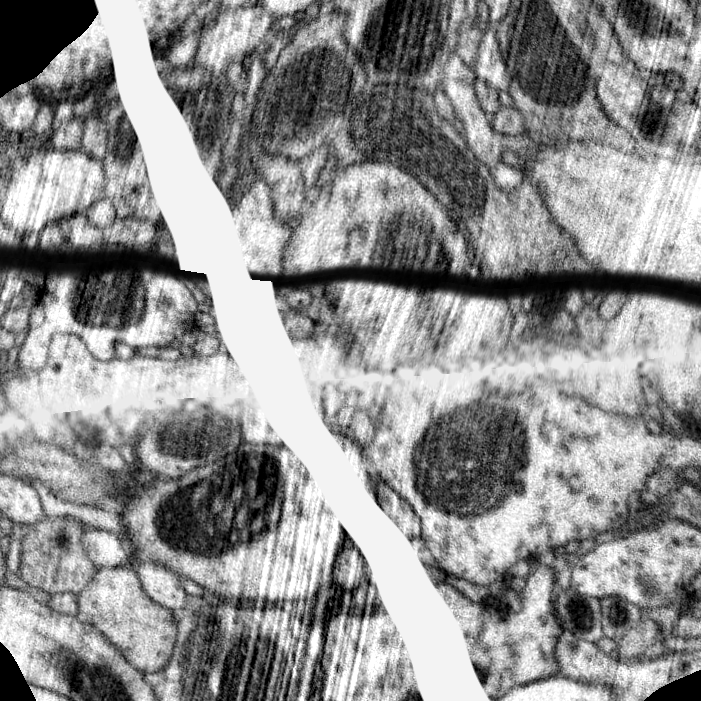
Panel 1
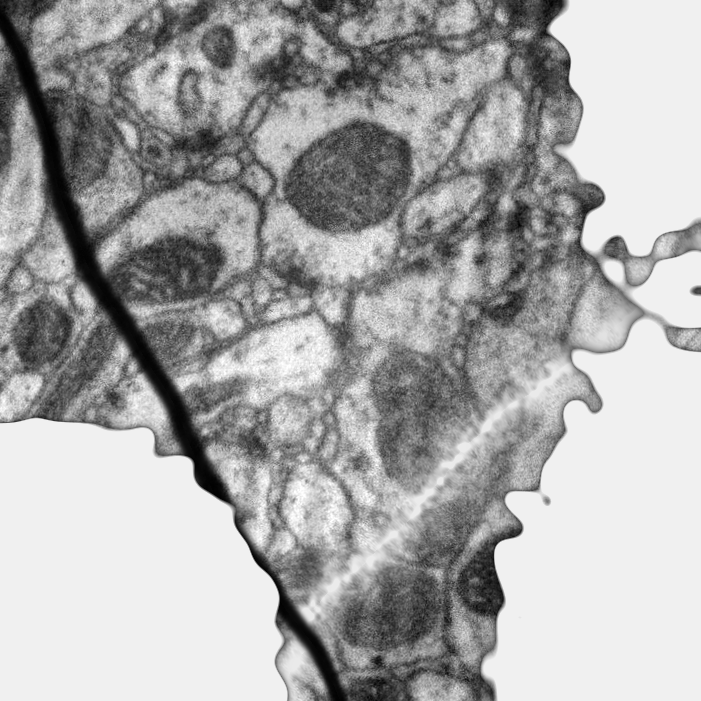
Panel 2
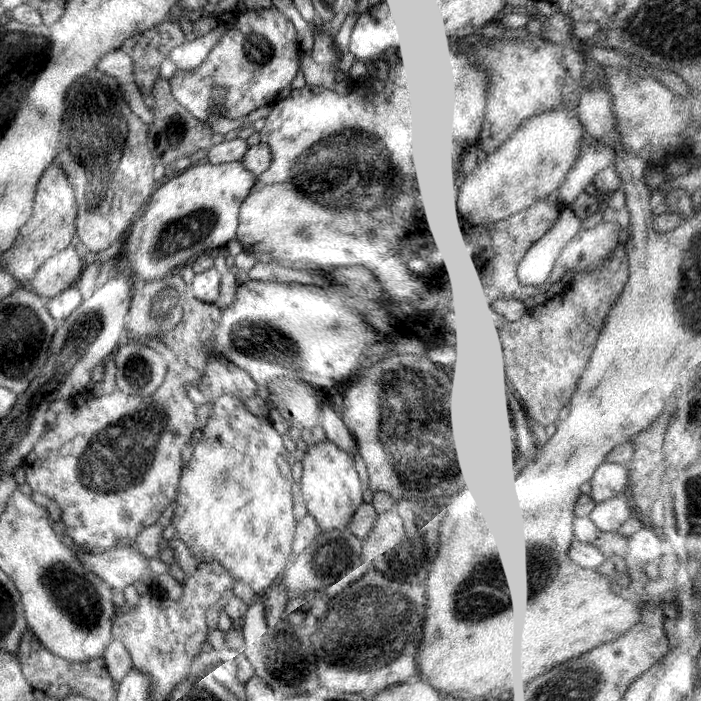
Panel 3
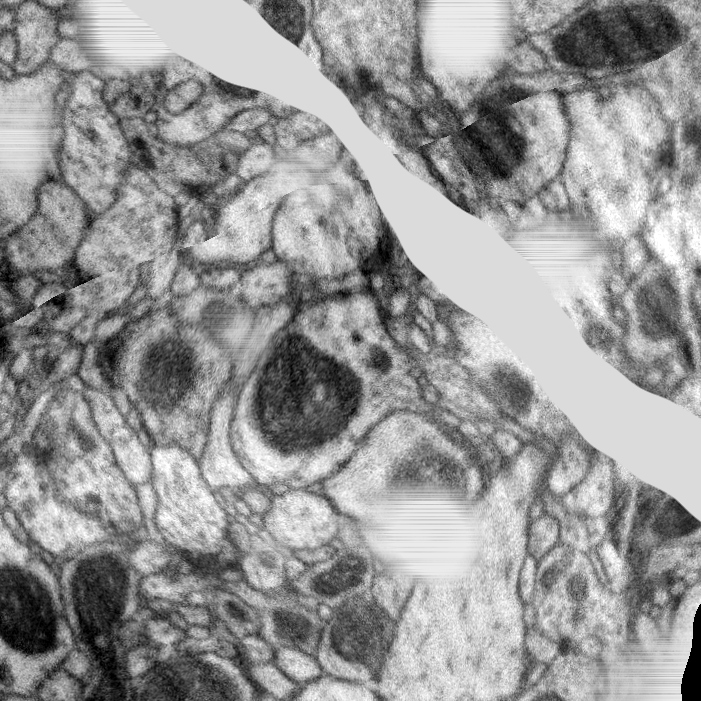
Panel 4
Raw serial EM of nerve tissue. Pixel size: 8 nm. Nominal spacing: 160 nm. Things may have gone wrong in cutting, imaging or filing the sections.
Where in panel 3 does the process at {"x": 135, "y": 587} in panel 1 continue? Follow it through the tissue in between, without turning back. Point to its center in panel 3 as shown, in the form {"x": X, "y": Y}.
{"x": 51, "y": 225}

